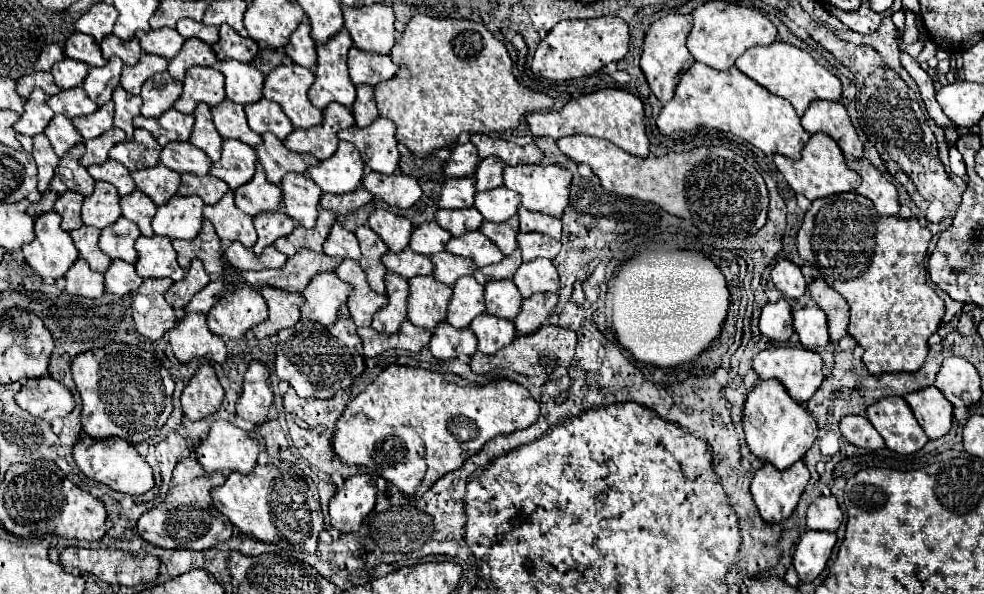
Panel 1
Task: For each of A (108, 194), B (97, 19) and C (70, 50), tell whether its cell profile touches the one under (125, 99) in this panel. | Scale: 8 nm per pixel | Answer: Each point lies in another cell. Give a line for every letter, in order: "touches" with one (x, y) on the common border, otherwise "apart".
A: apart
B: apart
C: apart

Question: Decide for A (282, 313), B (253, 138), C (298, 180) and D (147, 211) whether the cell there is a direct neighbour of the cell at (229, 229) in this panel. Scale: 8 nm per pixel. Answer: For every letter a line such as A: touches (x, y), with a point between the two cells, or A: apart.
A: apart
B: apart
C: apart
D: apart

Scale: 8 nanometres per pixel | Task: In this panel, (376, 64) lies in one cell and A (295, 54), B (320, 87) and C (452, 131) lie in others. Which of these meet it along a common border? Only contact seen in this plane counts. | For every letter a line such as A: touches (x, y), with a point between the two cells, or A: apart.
A: apart
B: touches (348, 68)
C: touches (395, 71)

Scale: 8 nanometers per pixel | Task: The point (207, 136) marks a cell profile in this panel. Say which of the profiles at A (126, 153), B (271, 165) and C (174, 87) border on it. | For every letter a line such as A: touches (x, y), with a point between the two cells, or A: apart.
A: apart
B: apart
C: apart

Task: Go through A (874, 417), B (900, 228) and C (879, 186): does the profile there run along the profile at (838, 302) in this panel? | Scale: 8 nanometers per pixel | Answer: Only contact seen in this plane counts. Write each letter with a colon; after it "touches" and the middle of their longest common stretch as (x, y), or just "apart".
A: apart
B: touches (841, 296)
C: apart

